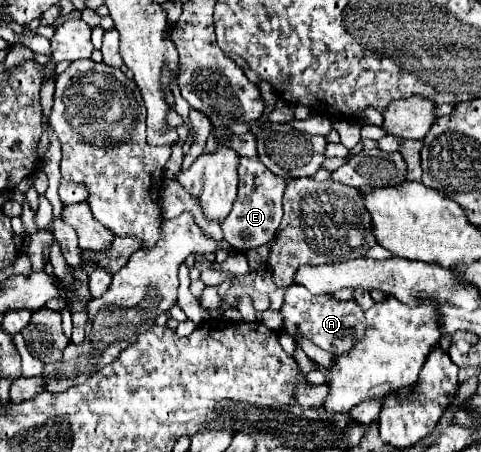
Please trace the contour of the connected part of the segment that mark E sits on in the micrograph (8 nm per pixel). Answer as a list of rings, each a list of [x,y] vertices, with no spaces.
[[[243,157],[239,161],[237,175],[239,175],[237,199],[235,199],[233,211],[223,221],[221,227],[225,233],[225,241],[231,247],[235,247],[235,251],[247,253],[249,249],[269,243],[275,237],[275,231],[279,229],[279,223],[283,217],[281,199],[285,193],[285,179],[269,173],[269,169],[265,169],[265,165],[259,159],[243,159]]]

